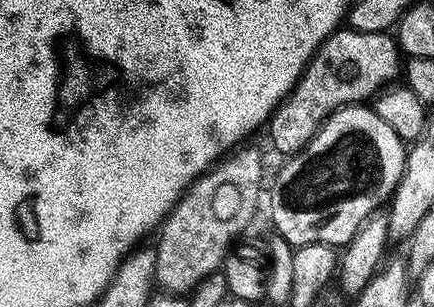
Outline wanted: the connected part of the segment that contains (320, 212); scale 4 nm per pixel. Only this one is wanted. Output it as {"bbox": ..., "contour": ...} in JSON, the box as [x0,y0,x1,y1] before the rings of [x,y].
{"bbox":[268,105,406,247],"contour":[[[345,105],[337,109],[315,131],[313,138],[299,152],[292,154],[272,178],[273,187],[268,190],[271,197],[273,228],[276,236],[294,247],[323,243],[344,247],[357,234],[361,222],[378,212],[381,204],[392,198],[401,182],[405,170],[406,142],[376,113],[373,107]]]}

